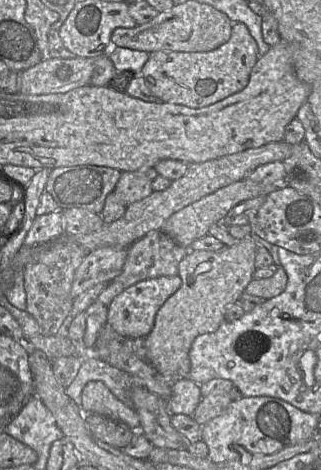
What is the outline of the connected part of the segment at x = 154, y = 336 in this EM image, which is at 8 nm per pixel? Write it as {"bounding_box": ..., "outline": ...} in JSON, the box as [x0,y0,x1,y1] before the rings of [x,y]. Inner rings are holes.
{"bounding_box":[144,235,258,381],"outline":[[[249,235],[220,251],[188,250],[178,266],[181,285],[160,307],[152,330],[144,338],[147,360],[163,377],[171,381],[187,377],[193,341],[199,335],[215,332],[225,321],[227,308],[236,303],[254,277],[258,247]]]}

